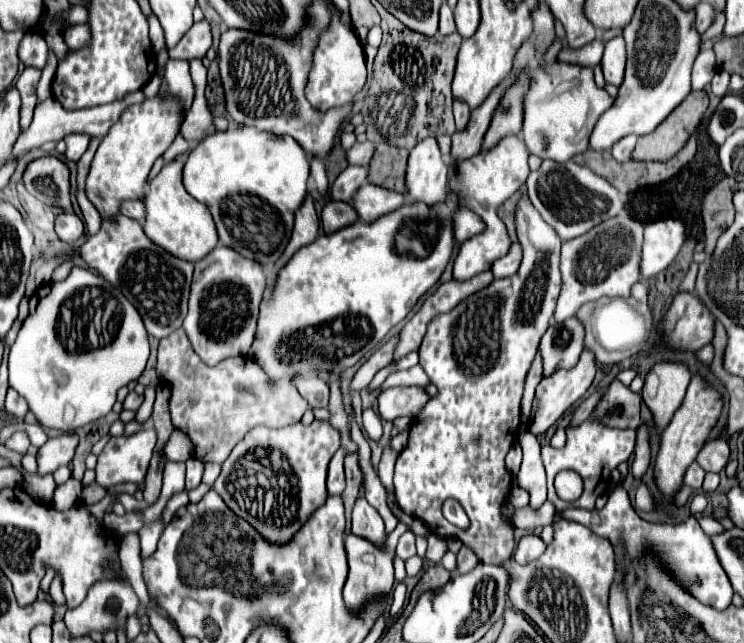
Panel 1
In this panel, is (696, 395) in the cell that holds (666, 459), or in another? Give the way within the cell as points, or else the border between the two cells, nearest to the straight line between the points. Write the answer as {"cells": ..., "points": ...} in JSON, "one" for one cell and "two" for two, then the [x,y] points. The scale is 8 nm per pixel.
{"cells":"one","points":[[679,427]]}

